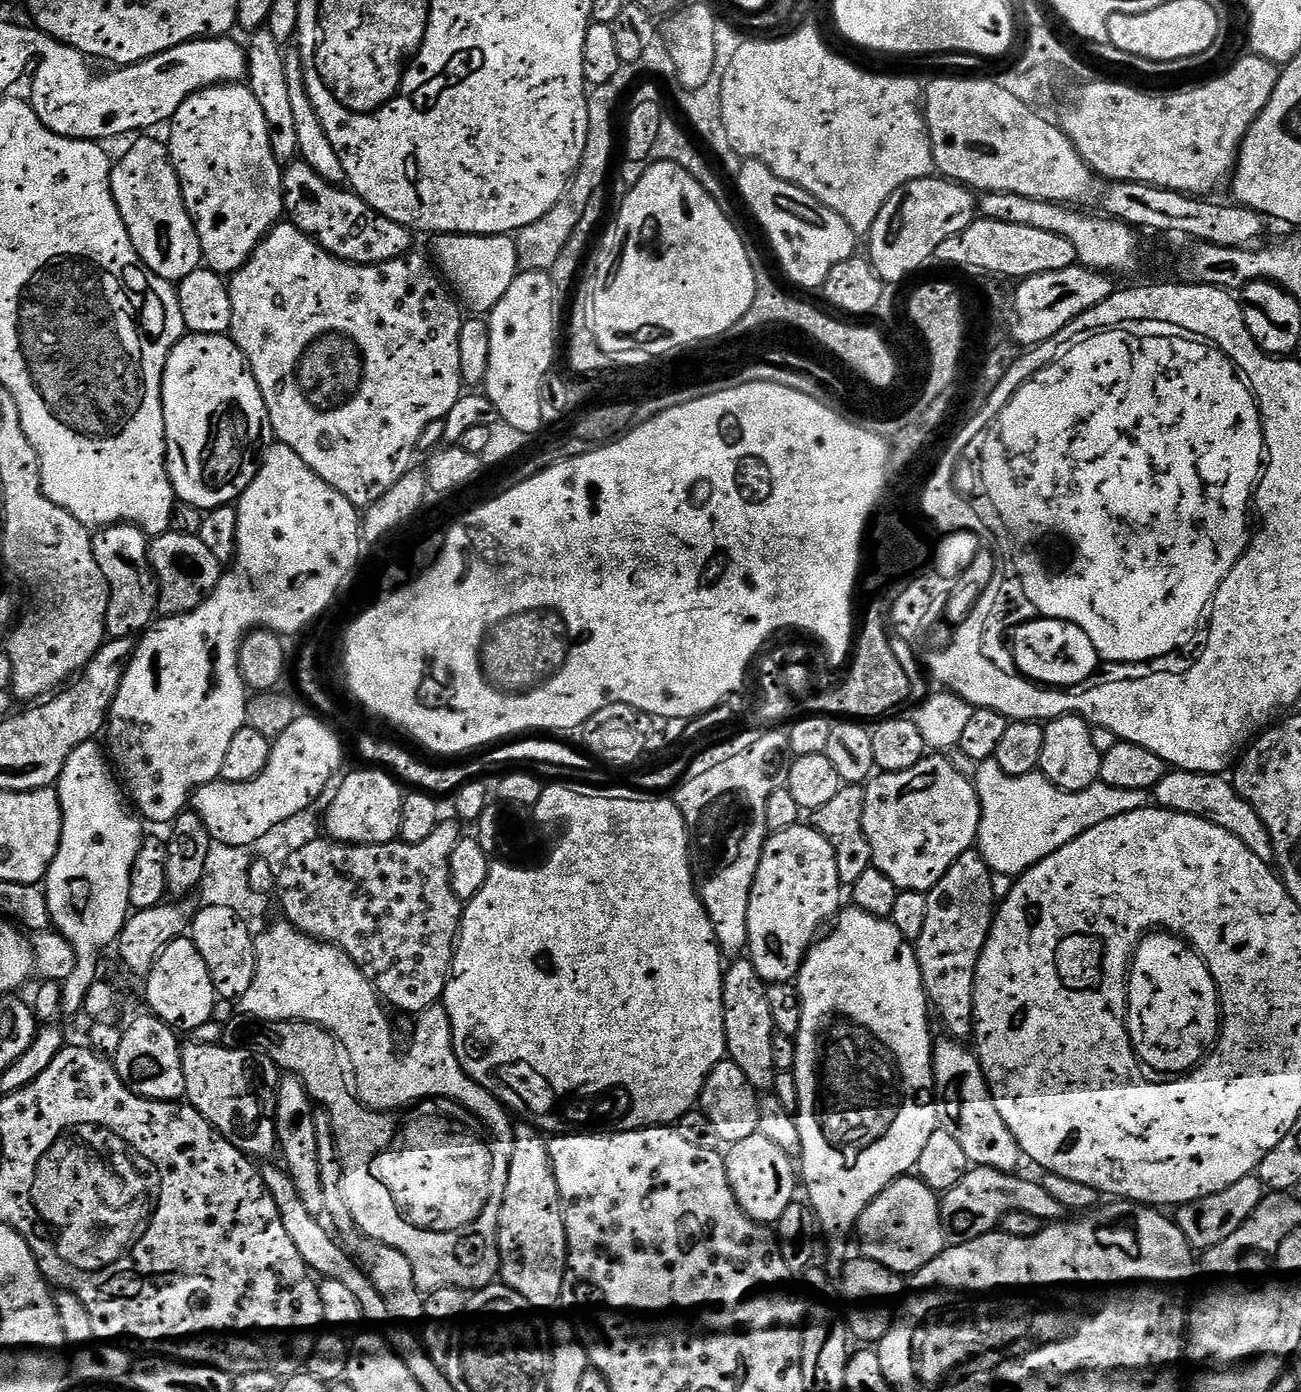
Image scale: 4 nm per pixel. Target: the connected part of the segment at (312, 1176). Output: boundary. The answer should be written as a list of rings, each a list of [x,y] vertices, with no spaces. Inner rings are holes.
[[[285,1073],[277,1085],[277,1143],[280,1145],[280,1155],[284,1158],[285,1171],[291,1174],[294,1186],[298,1186],[298,1195],[302,1197],[306,1210],[320,1218],[325,1215],[326,1194],[322,1194],[322,1174],[318,1171],[318,1136],[313,1106],[303,1082],[296,1075]]]

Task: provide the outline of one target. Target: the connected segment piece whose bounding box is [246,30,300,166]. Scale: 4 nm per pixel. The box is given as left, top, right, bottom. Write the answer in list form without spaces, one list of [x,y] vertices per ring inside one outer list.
[[[256,30],[251,33],[252,41],[246,44],[248,58],[248,89],[258,98],[258,106],[262,106],[262,114],[266,114],[266,126],[270,134],[270,146],[274,150],[274,158],[282,166],[287,166],[300,155],[298,150],[298,133],[294,123],[294,110],[290,103],[290,89],[286,82],[286,66],[284,65],[285,49],[274,42],[274,34],[267,30]]]

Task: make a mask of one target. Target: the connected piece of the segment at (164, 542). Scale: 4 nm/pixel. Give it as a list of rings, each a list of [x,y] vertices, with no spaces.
[[[169,530],[155,537],[148,546],[148,561],[156,576],[158,612],[161,617],[193,612],[216,588],[222,575],[222,562],[206,550],[199,535]]]

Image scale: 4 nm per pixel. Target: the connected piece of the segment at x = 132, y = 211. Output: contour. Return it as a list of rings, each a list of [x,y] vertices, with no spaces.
[[[140,138],[134,145],[134,150],[114,164],[112,170],[112,198],[114,207],[120,211],[120,222],[128,231],[128,243],[140,255],[140,264],[145,269],[161,276],[169,282],[179,282],[186,279],[195,268],[201,267],[200,243],[194,222],[184,205],[180,179],[172,165],[172,157],[168,155],[165,141],[146,140]]]

